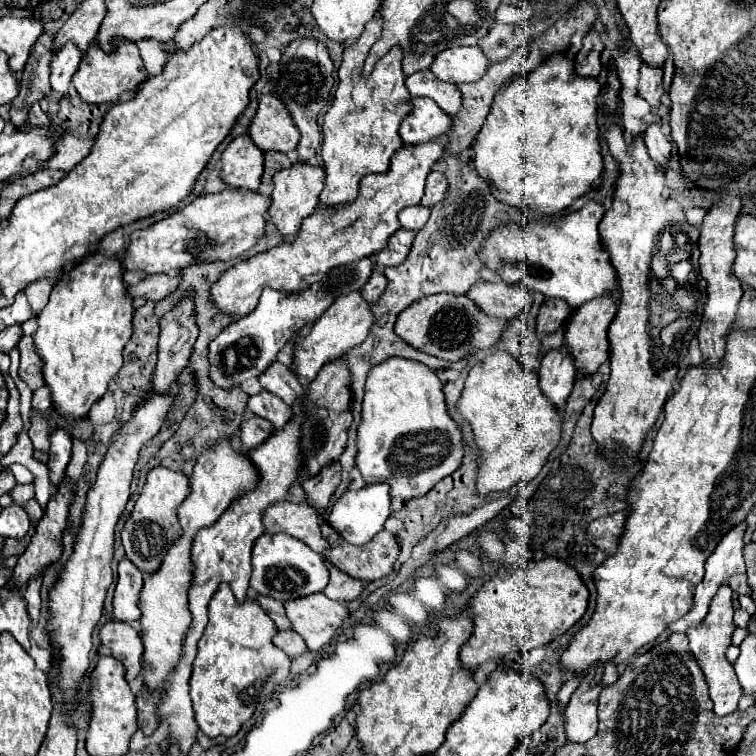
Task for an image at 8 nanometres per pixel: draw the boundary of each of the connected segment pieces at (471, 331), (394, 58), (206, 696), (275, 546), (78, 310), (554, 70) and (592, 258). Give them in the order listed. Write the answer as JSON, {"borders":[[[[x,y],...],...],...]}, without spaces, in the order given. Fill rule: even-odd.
{"borders":[[[[438,293],[438,295],[422,297],[420,301],[404,309],[398,315],[394,331],[400,339],[404,339],[408,345],[412,345],[418,351],[424,351],[438,359],[458,361],[464,355],[474,353],[476,349],[486,349],[496,345],[502,335],[502,327],[506,325],[508,321],[502,319],[488,317],[486,321],[486,315],[478,311],[478,307],[472,301],[468,301],[464,295]]],[[[376,11],[374,17],[364,25],[358,41],[348,45],[342,55],[342,65],[338,69],[340,85],[322,125],[322,159],[326,181],[320,201],[324,205],[350,203],[358,195],[360,179],[368,173],[384,173],[390,167],[392,155],[404,147],[398,127],[404,115],[412,111],[412,97],[404,85],[406,75],[402,71],[402,49],[398,45],[392,47],[376,63],[370,75],[362,75],[362,67],[370,47],[374,45],[374,37],[380,35],[380,23],[382,17]]],[[[220,583],[214,593],[208,617],[190,677],[194,721],[208,737],[232,737],[254,715],[258,703],[290,675],[292,659],[272,643],[278,627],[260,603],[256,599],[238,603],[228,583]]],[[[264,533],[258,539],[256,547],[252,549],[252,567],[254,571],[252,571],[250,587],[254,587],[254,591],[258,591],[264,597],[272,597],[282,603],[290,599],[300,599],[312,593],[320,593],[328,585],[326,559],[320,553],[312,551],[306,543],[300,543],[290,535]]],[[[102,253],[88,255],[80,261],[64,279],[60,279],[50,295],[48,305],[42,309],[38,319],[38,329],[34,333],[34,345],[44,361],[44,381],[52,391],[54,407],[68,419],[84,417],[92,403],[108,391],[110,379],[122,367],[122,351],[124,343],[132,337],[132,319],[134,305],[132,295],[122,279],[122,263],[116,257],[106,257]]],[[[592,27],[584,37],[584,47],[576,55],[576,71],[574,63],[570,63],[570,59],[564,53],[554,53],[532,73],[512,79],[504,89],[496,93],[492,109],[472,149],[474,149],[476,171],[492,183],[494,191],[498,191],[496,197],[500,201],[508,205],[518,205],[522,209],[534,209],[552,215],[570,207],[576,197],[584,195],[586,191],[590,191],[594,183],[598,183],[600,173],[604,169],[600,155],[598,123],[596,123],[598,95],[602,87],[594,77],[598,77],[598,73],[604,67],[602,63],[604,47],[606,45],[600,37],[600,31]]],[[[586,201],[586,205],[566,217],[554,219],[550,223],[534,223],[532,227],[518,225],[518,223],[506,223],[496,227],[488,239],[484,239],[480,247],[480,261],[490,271],[498,273],[504,283],[510,285],[526,285],[530,291],[540,291],[546,297],[558,297],[570,303],[570,307],[580,307],[586,301],[600,297],[604,293],[612,293],[614,289],[614,267],[610,263],[610,255],[602,245],[602,237],[598,235],[600,219],[604,217],[606,209],[600,201]]]]}

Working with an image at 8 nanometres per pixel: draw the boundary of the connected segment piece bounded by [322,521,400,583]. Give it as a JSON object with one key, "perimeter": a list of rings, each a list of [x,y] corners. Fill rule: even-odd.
{"perimeter":[[[322,523],[322,533],[324,537],[328,539],[328,543],[332,545],[332,551],[328,553],[328,559],[332,561],[332,565],[336,565],[340,571],[348,573],[350,577],[356,577],[364,583],[370,583],[370,581],[376,581],[376,579],[384,579],[392,573],[394,569],[394,563],[398,559],[398,553],[400,553],[400,543],[398,539],[390,533],[390,531],[380,531],[380,535],[376,535],[376,539],[372,539],[368,545],[352,545],[348,541],[344,541],[338,531],[332,529],[330,523]]]}

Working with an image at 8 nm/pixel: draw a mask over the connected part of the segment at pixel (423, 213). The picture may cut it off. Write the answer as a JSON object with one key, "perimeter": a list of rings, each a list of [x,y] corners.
{"perimeter":[[[422,205],[408,207],[408,209],[400,211],[400,215],[398,215],[400,225],[402,225],[404,229],[410,229],[410,231],[418,231],[418,229],[422,229],[422,227],[426,225],[428,217],[430,217],[430,209],[422,207]]]}

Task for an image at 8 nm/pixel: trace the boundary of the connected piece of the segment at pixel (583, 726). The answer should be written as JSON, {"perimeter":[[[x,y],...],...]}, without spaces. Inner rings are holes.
{"perimeter":[[[594,671],[582,679],[580,687],[572,693],[570,703],[564,711],[566,717],[566,737],[572,743],[586,743],[596,735],[598,729],[598,695],[602,691],[602,683],[592,685]]]}

